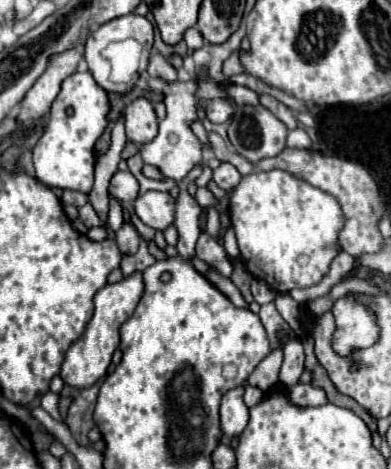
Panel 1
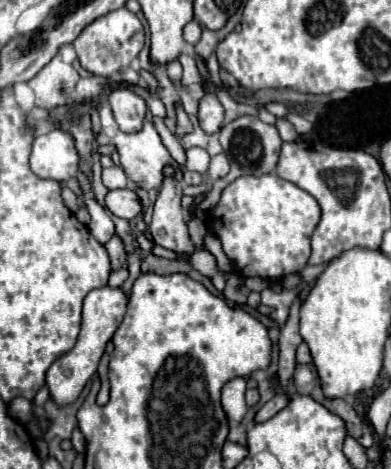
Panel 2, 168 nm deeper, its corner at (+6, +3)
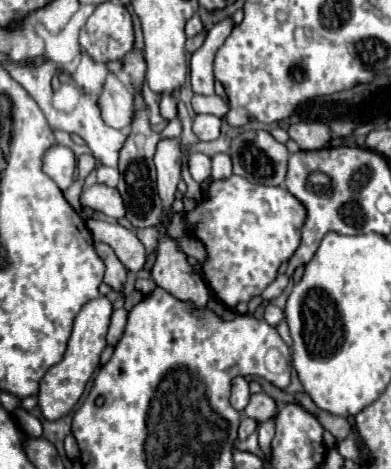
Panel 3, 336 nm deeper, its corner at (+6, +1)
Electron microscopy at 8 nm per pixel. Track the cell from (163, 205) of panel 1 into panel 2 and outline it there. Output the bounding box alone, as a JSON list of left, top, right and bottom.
[106,189,142,221]

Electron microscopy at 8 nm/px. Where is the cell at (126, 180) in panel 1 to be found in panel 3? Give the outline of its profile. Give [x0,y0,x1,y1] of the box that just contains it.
[96,165,118,187]

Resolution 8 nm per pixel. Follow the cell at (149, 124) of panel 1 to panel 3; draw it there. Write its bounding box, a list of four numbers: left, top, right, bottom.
[98,73,134,129]

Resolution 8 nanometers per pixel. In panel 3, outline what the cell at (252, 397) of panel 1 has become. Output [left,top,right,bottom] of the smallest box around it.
[244,393,276,423]

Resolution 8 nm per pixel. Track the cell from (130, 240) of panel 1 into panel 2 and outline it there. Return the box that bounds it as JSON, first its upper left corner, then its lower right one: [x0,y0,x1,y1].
[106,235,126,269]

